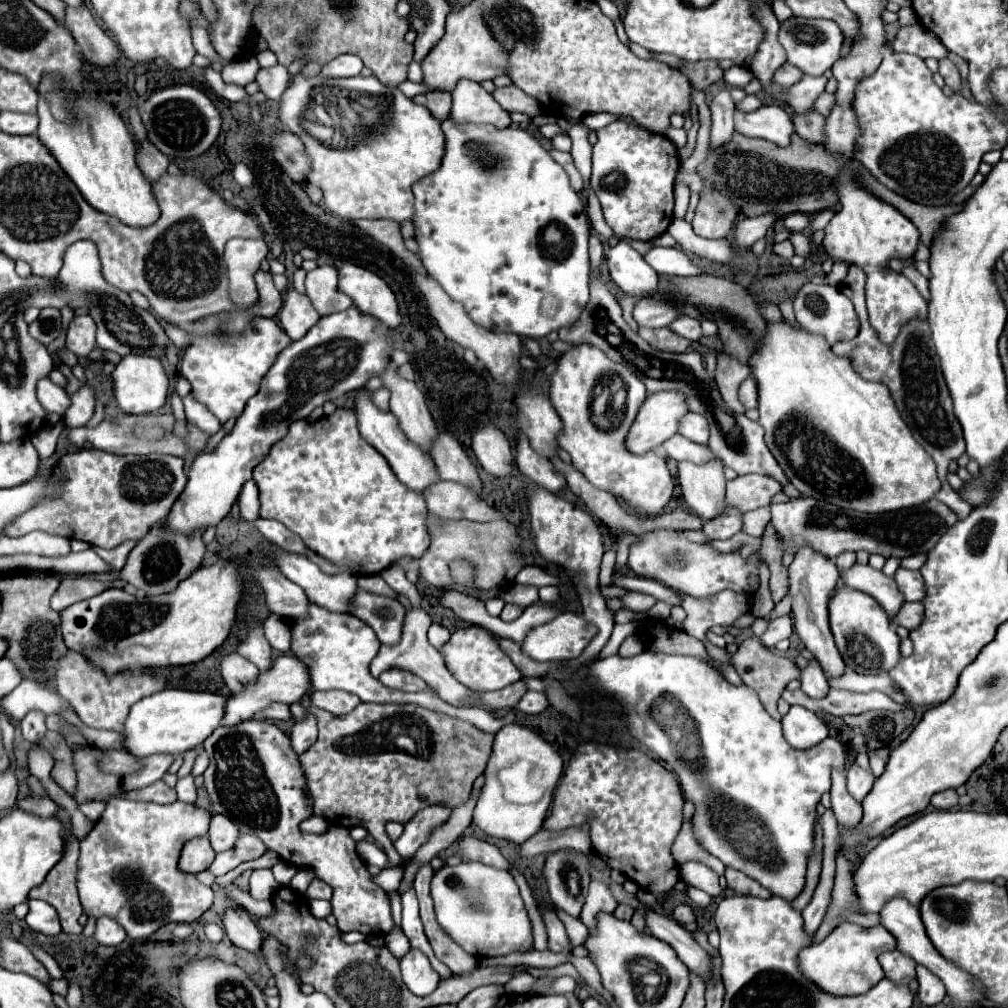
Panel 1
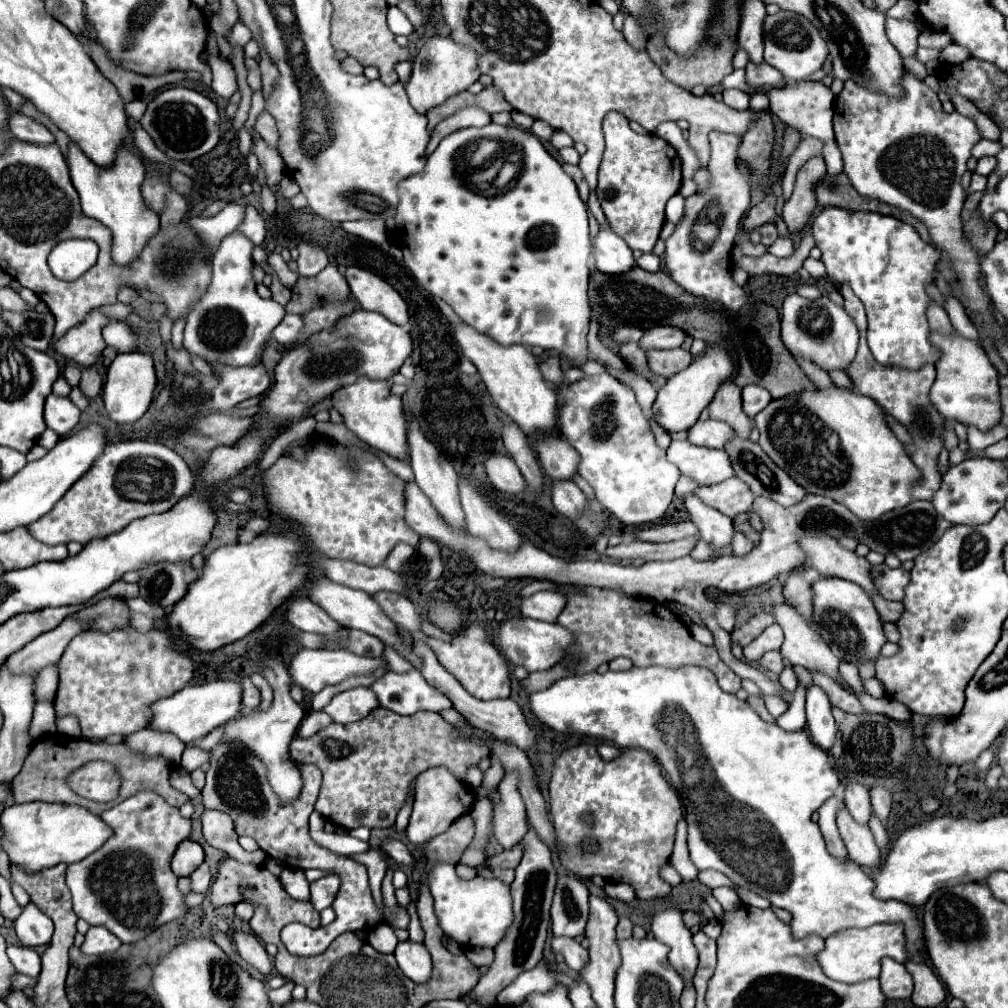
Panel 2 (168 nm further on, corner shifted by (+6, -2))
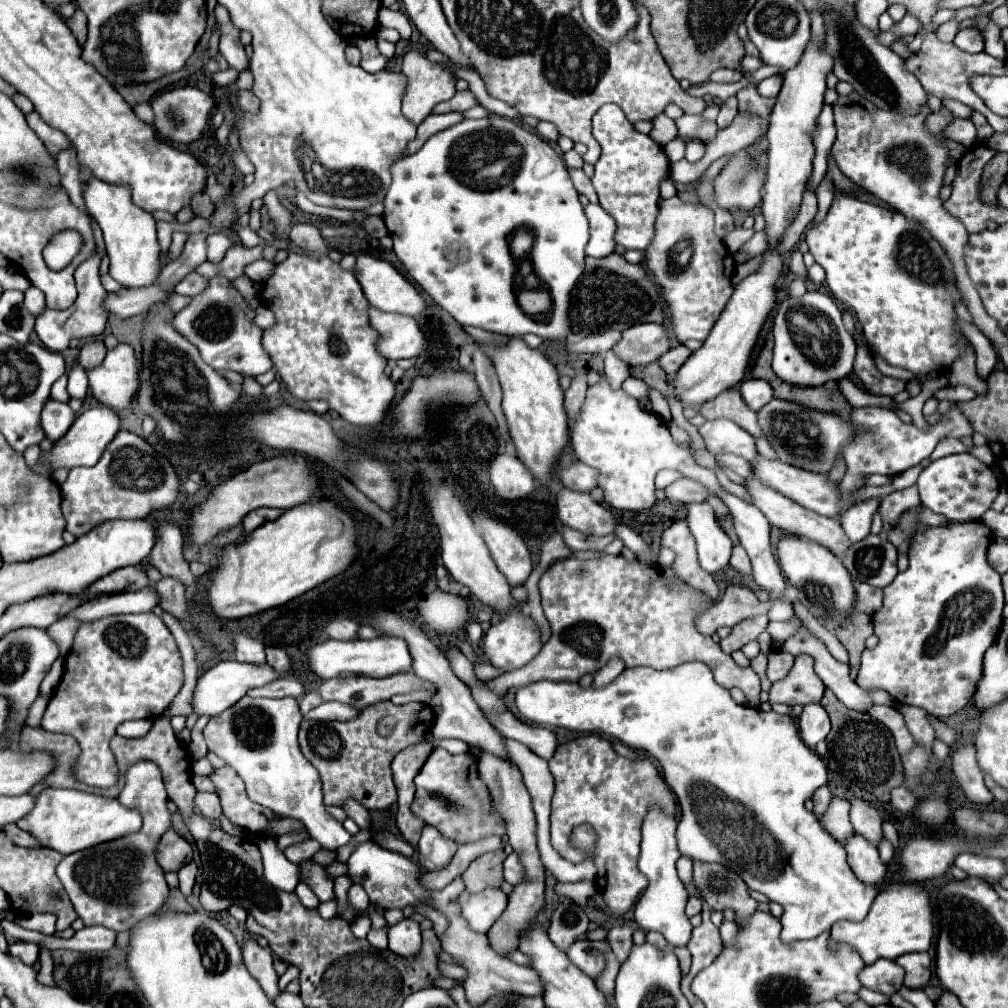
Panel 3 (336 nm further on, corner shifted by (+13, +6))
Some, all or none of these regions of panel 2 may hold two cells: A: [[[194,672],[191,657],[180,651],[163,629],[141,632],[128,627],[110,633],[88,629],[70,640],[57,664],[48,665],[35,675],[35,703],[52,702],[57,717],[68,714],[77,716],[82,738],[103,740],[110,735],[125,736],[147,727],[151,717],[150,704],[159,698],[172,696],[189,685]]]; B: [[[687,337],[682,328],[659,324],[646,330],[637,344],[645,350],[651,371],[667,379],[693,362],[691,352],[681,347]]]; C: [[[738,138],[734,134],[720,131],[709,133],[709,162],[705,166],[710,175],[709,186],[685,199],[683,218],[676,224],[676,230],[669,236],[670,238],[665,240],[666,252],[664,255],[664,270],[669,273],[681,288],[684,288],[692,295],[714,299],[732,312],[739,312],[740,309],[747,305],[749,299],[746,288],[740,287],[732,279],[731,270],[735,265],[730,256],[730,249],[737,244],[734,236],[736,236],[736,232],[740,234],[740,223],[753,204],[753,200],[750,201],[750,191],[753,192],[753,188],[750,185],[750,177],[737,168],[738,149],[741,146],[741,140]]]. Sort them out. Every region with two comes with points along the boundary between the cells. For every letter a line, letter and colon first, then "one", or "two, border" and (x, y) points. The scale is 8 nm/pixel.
A: two, border (55, 664), (57, 681), (52, 701)
B: two, border (680, 347), (653, 348), (645, 351)
C: one

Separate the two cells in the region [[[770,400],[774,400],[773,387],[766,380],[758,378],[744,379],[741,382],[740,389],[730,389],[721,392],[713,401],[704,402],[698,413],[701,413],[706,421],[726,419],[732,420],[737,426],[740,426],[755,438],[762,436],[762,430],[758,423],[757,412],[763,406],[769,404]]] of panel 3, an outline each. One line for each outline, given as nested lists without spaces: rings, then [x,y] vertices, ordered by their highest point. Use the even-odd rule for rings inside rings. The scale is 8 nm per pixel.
[[[758,378],[744,379],[739,389],[744,402],[754,410],[755,413],[761,410],[763,406],[774,400],[773,387],[766,380]]]
[[[738,389],[721,392],[713,401],[704,402],[697,412],[701,413],[706,421],[732,420],[755,438],[762,436],[757,413],[747,406]]]

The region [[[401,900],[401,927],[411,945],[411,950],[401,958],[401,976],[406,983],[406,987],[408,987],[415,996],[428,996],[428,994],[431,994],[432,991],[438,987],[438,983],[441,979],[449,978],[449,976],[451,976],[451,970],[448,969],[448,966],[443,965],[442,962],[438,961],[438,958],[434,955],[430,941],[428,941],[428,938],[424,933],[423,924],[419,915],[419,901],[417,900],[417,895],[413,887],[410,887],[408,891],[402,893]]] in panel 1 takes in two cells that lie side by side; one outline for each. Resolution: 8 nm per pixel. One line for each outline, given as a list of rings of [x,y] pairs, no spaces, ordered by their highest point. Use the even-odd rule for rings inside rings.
[[[413,887],[402,893],[401,900],[401,927],[406,937],[408,937],[408,941],[410,941],[411,949],[418,949],[426,955],[434,970],[438,972],[440,979],[449,978],[451,976],[451,970],[435,957],[430,941],[428,941],[424,933],[423,924],[419,915],[419,901],[417,900],[417,895]]]
[[[411,949],[401,958],[401,976],[415,996],[428,996],[438,987],[440,976],[430,960],[418,949]]]

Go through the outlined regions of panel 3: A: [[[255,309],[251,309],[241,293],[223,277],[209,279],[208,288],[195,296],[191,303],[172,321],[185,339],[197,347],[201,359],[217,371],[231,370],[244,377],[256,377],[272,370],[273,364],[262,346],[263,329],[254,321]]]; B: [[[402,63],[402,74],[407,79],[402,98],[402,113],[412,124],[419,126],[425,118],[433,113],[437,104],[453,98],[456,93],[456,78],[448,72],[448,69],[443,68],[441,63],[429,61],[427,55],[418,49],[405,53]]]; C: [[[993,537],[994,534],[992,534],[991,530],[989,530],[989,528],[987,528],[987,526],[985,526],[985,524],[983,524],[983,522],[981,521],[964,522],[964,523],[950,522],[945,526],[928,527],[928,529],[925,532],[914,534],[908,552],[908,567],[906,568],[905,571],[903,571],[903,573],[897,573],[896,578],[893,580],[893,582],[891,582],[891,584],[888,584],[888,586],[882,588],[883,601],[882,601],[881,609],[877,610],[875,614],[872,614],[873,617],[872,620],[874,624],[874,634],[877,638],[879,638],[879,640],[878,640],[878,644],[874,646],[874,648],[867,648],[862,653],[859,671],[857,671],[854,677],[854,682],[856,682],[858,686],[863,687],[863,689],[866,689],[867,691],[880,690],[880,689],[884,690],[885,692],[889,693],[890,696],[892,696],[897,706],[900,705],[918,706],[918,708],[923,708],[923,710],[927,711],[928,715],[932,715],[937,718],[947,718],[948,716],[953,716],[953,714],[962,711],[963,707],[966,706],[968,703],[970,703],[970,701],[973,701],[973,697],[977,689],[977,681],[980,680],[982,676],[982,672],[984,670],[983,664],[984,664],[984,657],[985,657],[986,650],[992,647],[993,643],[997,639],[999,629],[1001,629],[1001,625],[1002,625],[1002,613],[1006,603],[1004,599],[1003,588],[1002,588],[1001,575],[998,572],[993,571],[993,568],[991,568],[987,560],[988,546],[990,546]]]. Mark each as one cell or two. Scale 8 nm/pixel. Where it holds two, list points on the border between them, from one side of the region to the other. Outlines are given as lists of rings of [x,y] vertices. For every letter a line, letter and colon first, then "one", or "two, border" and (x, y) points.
A: one
B: one
C: one

